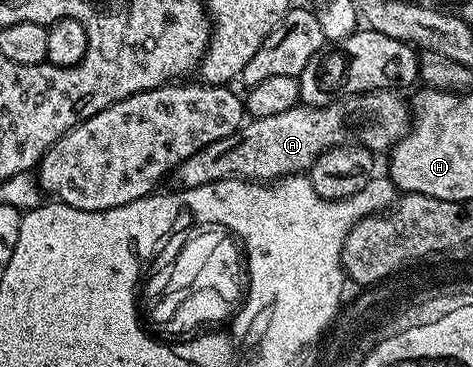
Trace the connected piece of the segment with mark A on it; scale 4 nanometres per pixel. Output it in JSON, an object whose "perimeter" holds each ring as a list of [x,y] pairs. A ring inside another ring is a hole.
{"perimeter":[[[400,91],[364,92],[363,94],[351,94],[340,96],[337,100],[325,104],[321,108],[298,106],[291,110],[283,110],[283,114],[271,114],[258,120],[250,119],[242,123],[241,127],[230,136],[219,138],[203,150],[191,154],[177,167],[175,179],[181,188],[194,188],[195,186],[207,186],[211,182],[220,180],[256,180],[258,182],[272,182],[281,180],[285,176],[295,176],[308,173],[309,168],[327,150],[341,148],[345,144],[359,144],[368,148],[374,154],[388,153],[394,144],[402,140],[411,127],[411,108]]]}

